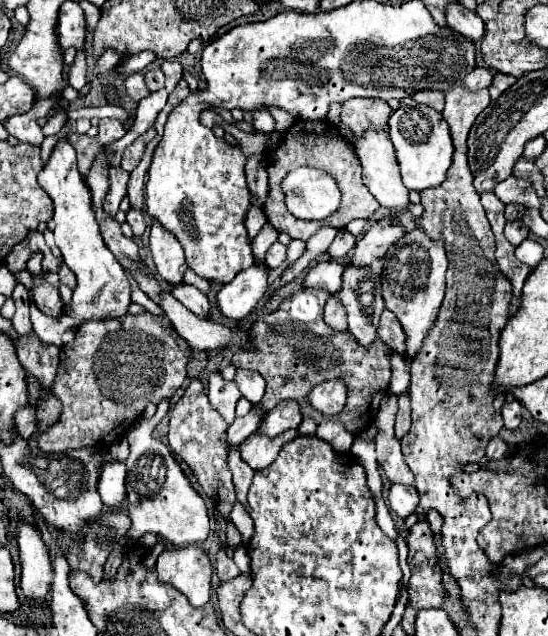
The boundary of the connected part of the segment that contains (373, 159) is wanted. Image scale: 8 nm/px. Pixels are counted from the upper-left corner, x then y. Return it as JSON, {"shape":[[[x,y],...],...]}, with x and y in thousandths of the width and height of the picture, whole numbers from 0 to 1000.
{"shape":[[[664,203],[657,215],[646,215],[646,237],[650,247],[657,250],[661,259],[661,285],[664,291],[675,297],[675,303],[686,310],[686,316],[697,325],[708,329],[730,329],[734,335],[723,338],[719,344],[734,344],[734,351],[741,351],[741,363],[759,357],[759,344],[737,332],[737,325],[745,322],[745,297],[737,294],[734,281],[730,281],[730,266],[726,266],[726,253],[719,244],[719,231],[708,219],[704,206],[682,206],[682,203]]]}

